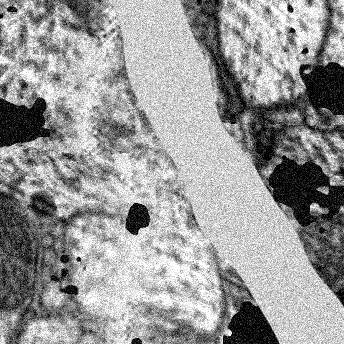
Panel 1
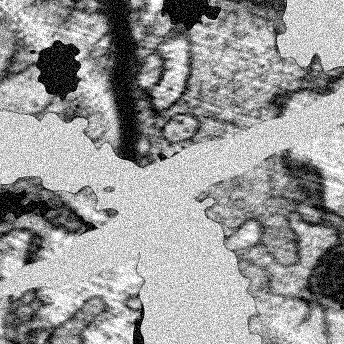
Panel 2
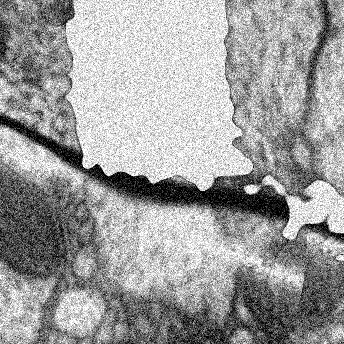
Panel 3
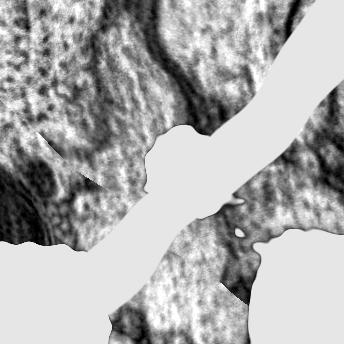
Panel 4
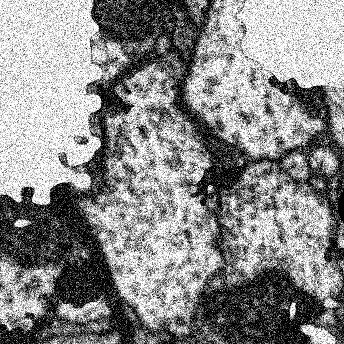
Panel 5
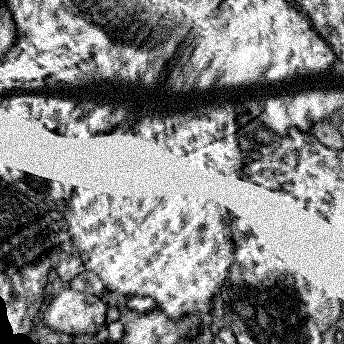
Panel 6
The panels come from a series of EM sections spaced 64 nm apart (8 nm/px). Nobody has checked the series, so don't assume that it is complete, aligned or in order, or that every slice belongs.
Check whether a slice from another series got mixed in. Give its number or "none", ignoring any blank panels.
2

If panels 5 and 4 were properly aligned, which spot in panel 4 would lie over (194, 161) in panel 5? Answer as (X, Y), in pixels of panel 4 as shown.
(174, 120)

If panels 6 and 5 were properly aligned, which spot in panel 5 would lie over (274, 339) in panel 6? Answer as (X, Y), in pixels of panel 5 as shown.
(261, 339)

